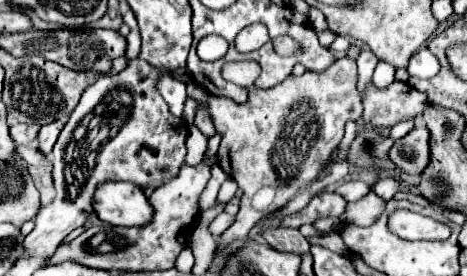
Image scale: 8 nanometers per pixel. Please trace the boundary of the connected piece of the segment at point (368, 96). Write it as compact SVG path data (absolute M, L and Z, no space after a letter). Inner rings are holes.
M394 81L392 85L378 89L372 83L366 87L362 119L374 127L392 127L404 119L416 119L428 107L428 95Z

